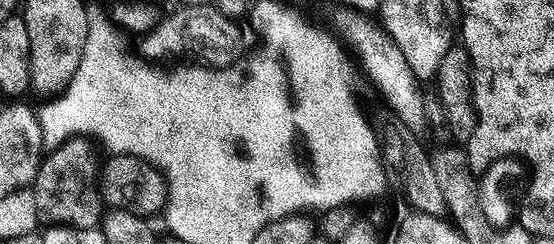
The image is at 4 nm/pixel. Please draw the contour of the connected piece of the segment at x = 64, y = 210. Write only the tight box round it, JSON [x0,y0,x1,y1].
[32,137,104,227]

